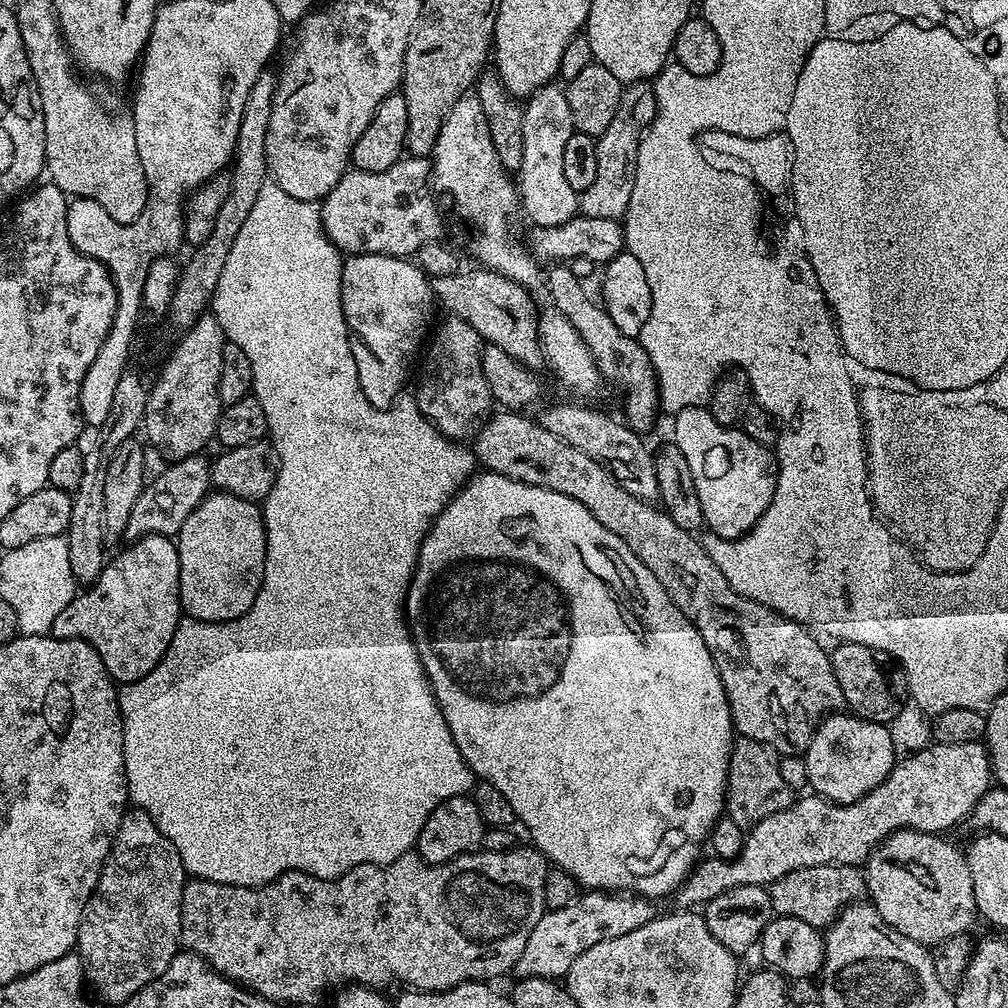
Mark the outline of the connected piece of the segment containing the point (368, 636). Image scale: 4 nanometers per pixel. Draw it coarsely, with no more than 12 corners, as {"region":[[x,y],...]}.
{"region":[[262,186],[210,301],[264,577],[118,692],[189,877],[339,880],[474,787],[404,598],[471,447],[362,394]]}

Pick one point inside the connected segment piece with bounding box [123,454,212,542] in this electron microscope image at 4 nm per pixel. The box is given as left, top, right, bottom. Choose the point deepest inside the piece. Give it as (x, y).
(164, 504)

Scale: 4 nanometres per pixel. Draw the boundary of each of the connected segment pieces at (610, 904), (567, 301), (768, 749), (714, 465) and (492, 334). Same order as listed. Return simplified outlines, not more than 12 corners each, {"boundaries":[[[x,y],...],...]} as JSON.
{"boundaries":[[[588,890],[545,911],[515,975],[567,977],[590,946],[656,919],[647,896]],[[566,264],[546,272],[553,309],[624,393],[624,422],[644,434],[660,412],[656,372]],[[740,736],[732,745],[726,815],[750,830],[792,807],[780,753]],[[675,413],[713,537],[738,540],[770,506],[773,449],[719,424]],[[494,272],[431,277],[432,295],[481,341],[542,364],[538,308]]]}

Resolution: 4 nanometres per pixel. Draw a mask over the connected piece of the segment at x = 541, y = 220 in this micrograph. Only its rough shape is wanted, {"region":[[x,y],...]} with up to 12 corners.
{"region":[[566,91],[523,105],[518,204],[537,228],[578,212],[562,167]]}

